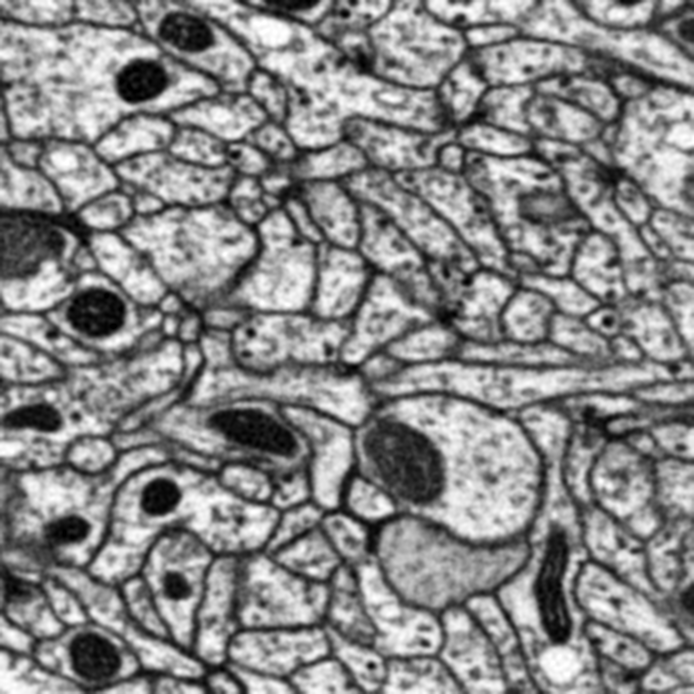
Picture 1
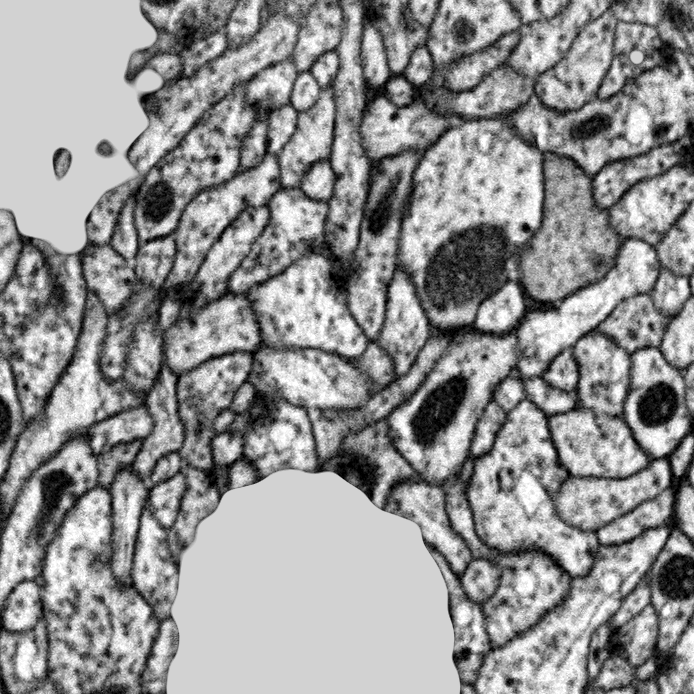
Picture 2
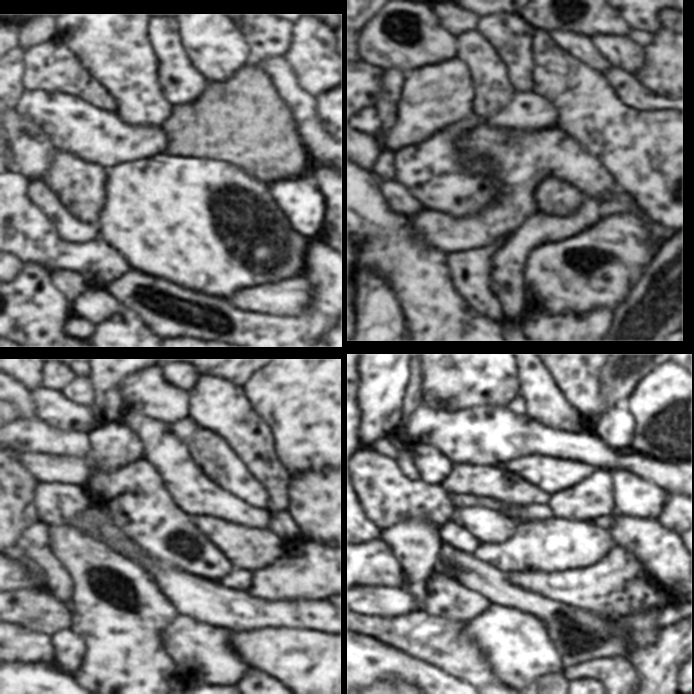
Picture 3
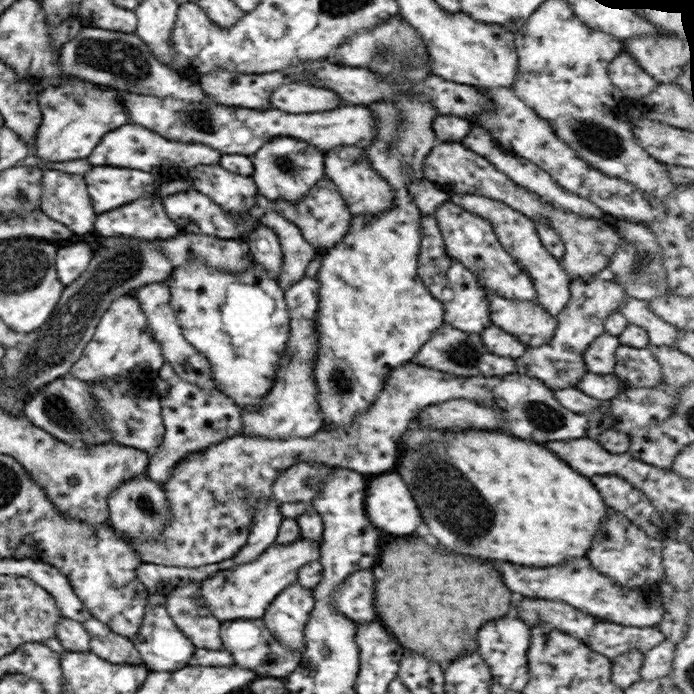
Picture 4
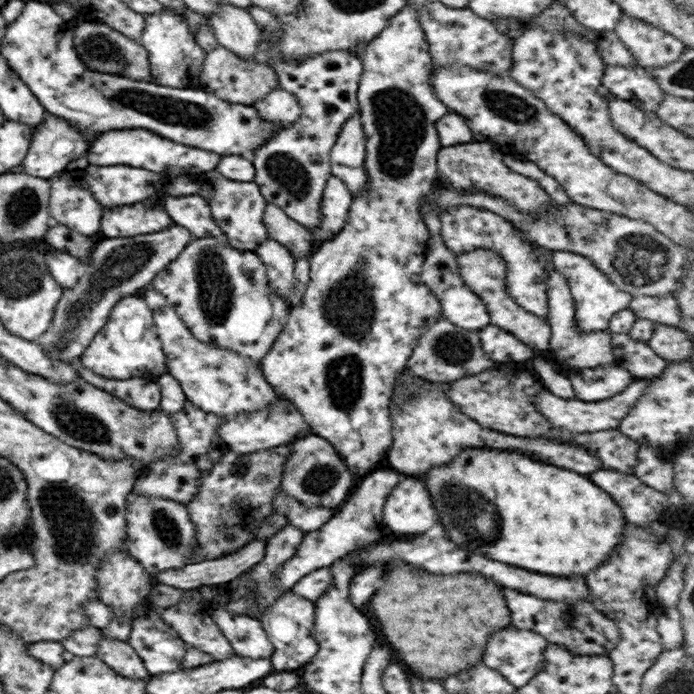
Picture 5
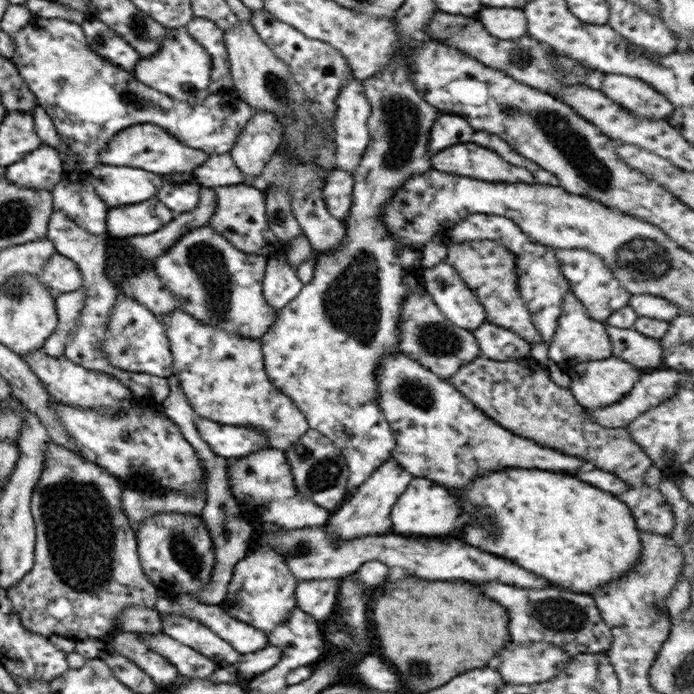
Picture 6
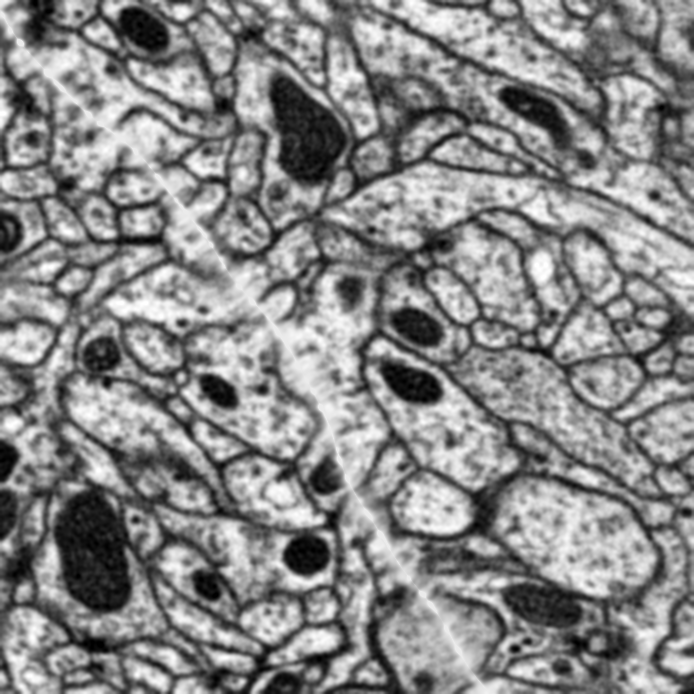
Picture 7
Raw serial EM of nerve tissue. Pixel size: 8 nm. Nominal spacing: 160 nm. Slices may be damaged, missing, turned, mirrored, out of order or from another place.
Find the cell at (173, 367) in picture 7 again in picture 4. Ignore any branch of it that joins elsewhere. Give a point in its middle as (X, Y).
(123, 346)

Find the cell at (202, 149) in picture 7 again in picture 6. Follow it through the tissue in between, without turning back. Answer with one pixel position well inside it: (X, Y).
(220, 171)

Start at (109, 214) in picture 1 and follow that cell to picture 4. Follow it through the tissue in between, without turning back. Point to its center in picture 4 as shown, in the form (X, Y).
(109, 189)

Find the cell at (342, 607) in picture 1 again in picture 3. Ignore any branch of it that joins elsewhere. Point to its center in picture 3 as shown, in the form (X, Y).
(313, 56)

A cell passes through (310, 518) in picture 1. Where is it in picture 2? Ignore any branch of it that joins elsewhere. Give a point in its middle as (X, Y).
(551, 401)

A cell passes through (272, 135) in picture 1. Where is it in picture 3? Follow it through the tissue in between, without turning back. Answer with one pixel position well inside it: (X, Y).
(445, 597)

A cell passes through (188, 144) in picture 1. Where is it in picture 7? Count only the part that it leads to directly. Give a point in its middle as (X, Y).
(241, 225)

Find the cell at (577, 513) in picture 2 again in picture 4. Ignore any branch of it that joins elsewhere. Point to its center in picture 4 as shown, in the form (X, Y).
(186, 605)

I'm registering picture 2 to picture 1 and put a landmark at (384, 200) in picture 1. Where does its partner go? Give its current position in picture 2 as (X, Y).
(198, 320)

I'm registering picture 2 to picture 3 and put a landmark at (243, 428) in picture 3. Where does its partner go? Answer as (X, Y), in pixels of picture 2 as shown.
(275, 252)

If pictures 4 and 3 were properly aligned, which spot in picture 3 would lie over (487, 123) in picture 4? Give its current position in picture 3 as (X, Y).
(209, 587)

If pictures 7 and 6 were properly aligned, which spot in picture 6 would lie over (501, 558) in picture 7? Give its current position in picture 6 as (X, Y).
(504, 562)

